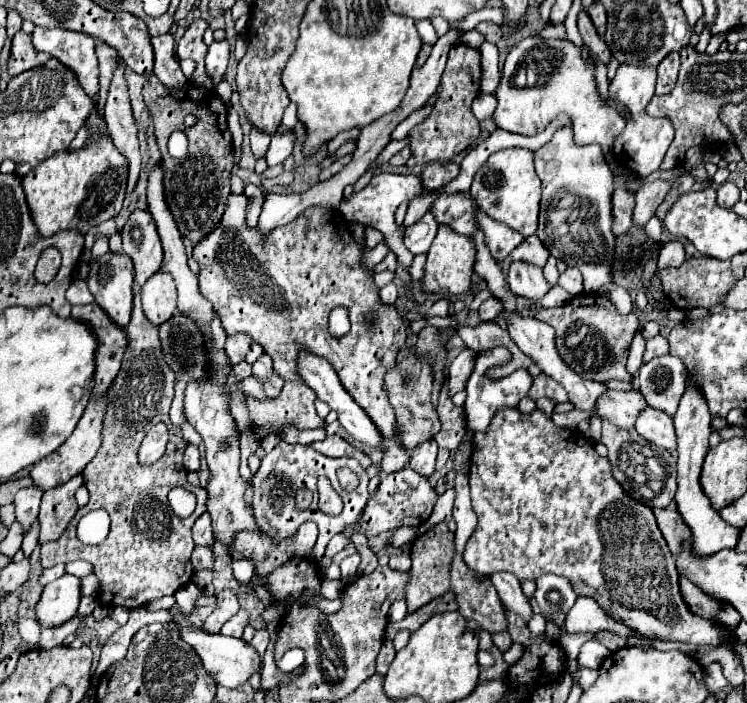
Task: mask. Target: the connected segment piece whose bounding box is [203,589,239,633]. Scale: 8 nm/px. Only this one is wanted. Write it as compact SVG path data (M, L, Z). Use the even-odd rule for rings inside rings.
M225 589L225 591L217 593L215 597L217 597L217 607L203 625L203 631L207 631L207 633L219 633L223 623L239 611L239 599L237 599L235 591Z

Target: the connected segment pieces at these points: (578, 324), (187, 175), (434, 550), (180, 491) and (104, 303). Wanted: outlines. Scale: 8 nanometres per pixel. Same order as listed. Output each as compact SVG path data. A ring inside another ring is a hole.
M583 293L573 297L563 307L537 309L533 317L543 323L549 323L555 329L557 351L561 359L573 371L579 371L583 379L595 379L595 381L607 381L607 379L631 381L633 379L625 369L625 363L627 363L625 349L631 345L639 325L635 313L619 315L609 299L601 297L599 293L589 293L589 295Z
M151 75L143 85L143 99L149 107L155 127L155 139L161 151L163 167L163 187L169 211L179 227L179 233L193 243L207 237L223 217L229 189L229 177L233 169L233 139L227 127L227 107L225 103L207 87L197 83L185 83L183 87L165 87L155 75ZM187 113L199 117L199 123L191 129L183 125ZM173 129L183 129L189 139L187 157L173 159L163 147Z
M439 523L439 525L431 527L425 535L415 539L415 543L411 547L411 569L409 569L409 583L407 583L407 591L405 591L409 613L417 611L419 607L427 605L435 597L441 597L443 593L447 593L451 589L449 571L451 571L451 559L455 553L453 543L455 543L455 537L447 529L447 523Z
M173 488L168 494L168 505L171 510L181 518L187 518L196 507L196 497L190 491L182 488Z
M107 253L97 263L91 265L87 279L89 291L95 303L103 307L107 317L119 325L127 327L131 319L133 305L133 265L127 255Z

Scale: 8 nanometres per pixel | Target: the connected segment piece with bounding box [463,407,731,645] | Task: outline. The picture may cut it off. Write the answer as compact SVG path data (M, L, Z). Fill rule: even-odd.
M501 407L495 415L491 425L487 427L487 431L483 431L483 435L479 437L479 433L473 433L473 455L471 455L471 501L473 501L473 511L477 515L477 527L475 527L475 535L471 535L471 539L467 541L467 547L463 551L463 561L467 563L467 567L471 567L475 573L479 575L493 575L499 571L509 571L513 575L517 575L519 579L539 579L545 573L555 573L561 577L567 577L575 589L577 595L583 597L591 597L599 603L599 607L615 621L635 629L641 635L653 635L659 639L671 639L671 641L685 641L685 643L693 643L693 645L719 645L723 641L727 641L727 637L731 637L725 629L721 629L719 625L711 623L709 619L701 619L697 615L693 615L689 611L689 607L683 603L681 593L679 593L679 573L675 569L675 559L657 527L655 515L647 505L637 503L635 499L631 499L623 487L619 487L619 483L615 481L615 477L611 475L611 463L607 457L599 457L595 453L593 443L579 431L579 429L563 429L557 427L549 415L545 415L541 409L533 409L529 415L523 415L517 407Z

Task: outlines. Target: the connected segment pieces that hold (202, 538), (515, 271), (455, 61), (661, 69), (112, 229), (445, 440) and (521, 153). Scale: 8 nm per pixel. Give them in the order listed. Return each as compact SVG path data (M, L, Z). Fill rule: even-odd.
M205 513L203 517L197 519L197 523L193 525L192 537L195 545L203 545L203 547L213 547L213 531L211 531L211 517Z
M513 261L511 269L507 273L507 283L515 297L533 299L533 301L543 299L543 295L551 289L547 279L543 277L541 267L533 267L533 265L521 263L521 261L519 263Z
M455 45L449 51L447 67L441 77L443 89L431 115L411 129L411 165L425 165L433 161L451 161L455 155L473 145L481 133L479 121L471 111L471 103L481 89L481 55L467 45Z
M669 53L657 67L657 89L655 95L667 95L673 91L679 73L679 53Z
M109 219L109 221L101 223L101 225L91 227L91 231L89 231L87 237L85 237L85 249L91 249L93 243L95 243L99 237L111 237L111 235L115 235L115 233L117 233L115 219Z
M447 385L443 387L437 403L437 413L441 419L441 431L437 433L435 441L441 449L455 451L455 447L461 443L463 435L467 433L467 421L465 421L465 409L453 405L447 397Z
M503 149L493 153L475 173L469 193L479 201L481 211L485 211L493 221L519 231L523 237L537 231L541 183L533 169L533 153L529 149Z

